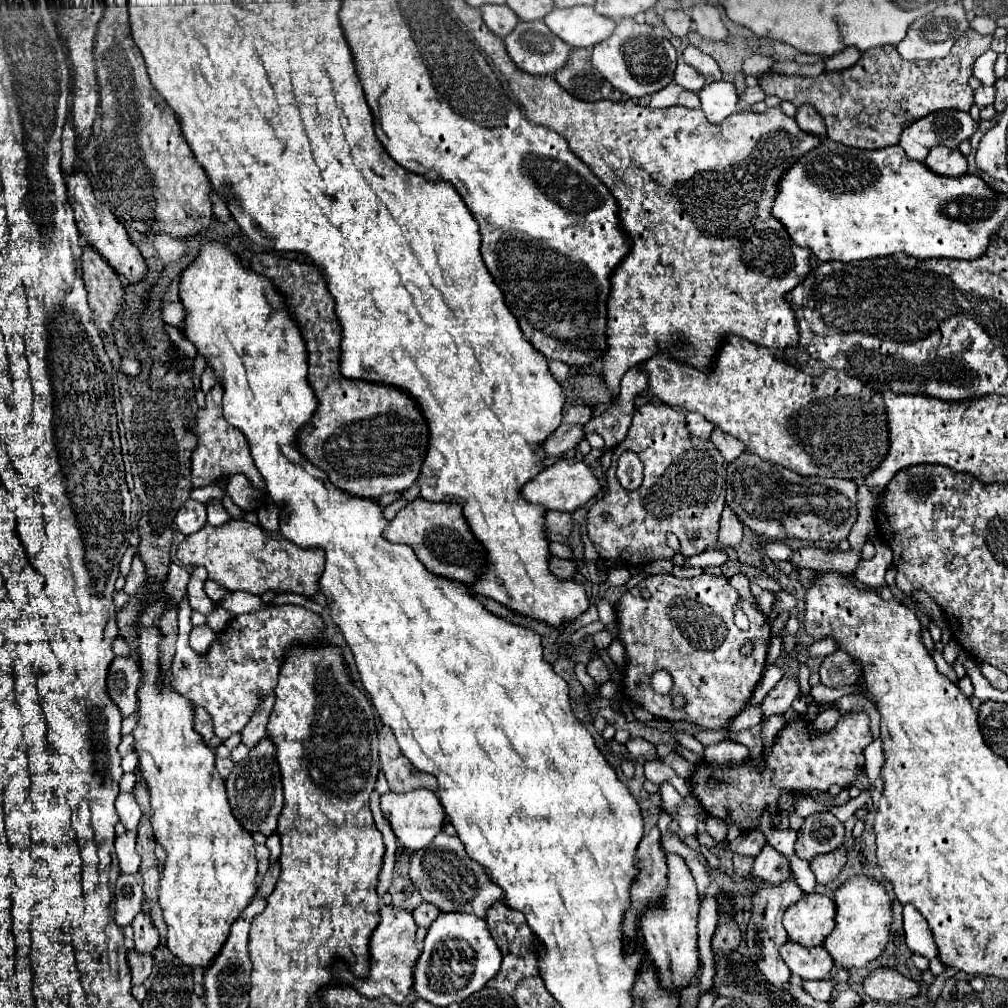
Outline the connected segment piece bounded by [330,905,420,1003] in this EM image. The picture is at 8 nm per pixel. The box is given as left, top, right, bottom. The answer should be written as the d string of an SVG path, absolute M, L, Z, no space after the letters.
M384 905L380 909L380 923L374 929L370 937L370 965L368 965L368 977L360 979L352 975L352 969L348 963L342 963L336 959L332 963L332 973L338 981L352 985L360 995L374 999L374 997L390 997L394 1003L402 1003L412 987L412 969L420 955L420 949L416 945L416 923L412 919L412 913L404 907Z

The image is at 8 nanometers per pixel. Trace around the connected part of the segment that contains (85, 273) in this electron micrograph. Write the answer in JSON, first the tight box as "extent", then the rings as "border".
{"extent":[82,243,124,321],"border":[[[88,243],[82,247],[82,277],[92,307],[92,321],[94,317],[116,317],[122,305],[124,283],[106,259]]]}

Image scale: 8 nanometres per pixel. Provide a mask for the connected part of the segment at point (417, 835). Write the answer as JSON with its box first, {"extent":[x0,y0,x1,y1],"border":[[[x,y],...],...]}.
{"extent":[380,789,446,851],"border":[[[416,789],[416,791],[410,791],[410,793],[384,793],[382,799],[380,799],[380,807],[382,807],[382,813],[384,817],[390,821],[400,845],[408,851],[418,851],[418,849],[424,849],[432,843],[432,839],[444,831],[444,825],[446,825],[446,813],[444,813],[444,807],[440,805],[440,799],[436,797],[434,791],[430,789]]]}

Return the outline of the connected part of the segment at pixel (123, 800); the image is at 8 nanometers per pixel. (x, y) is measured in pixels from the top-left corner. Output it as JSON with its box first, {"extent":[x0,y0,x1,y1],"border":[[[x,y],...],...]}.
{"extent":[116,793,142,829],"border":[[[120,793],[116,799],[116,809],[120,815],[120,821],[126,829],[138,829],[142,811],[140,805],[134,799],[134,793]]]}

